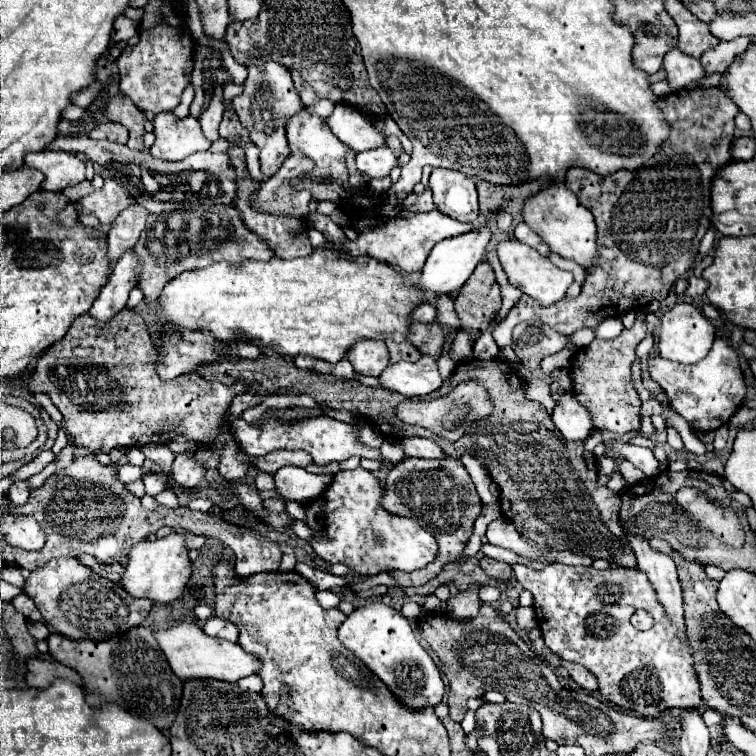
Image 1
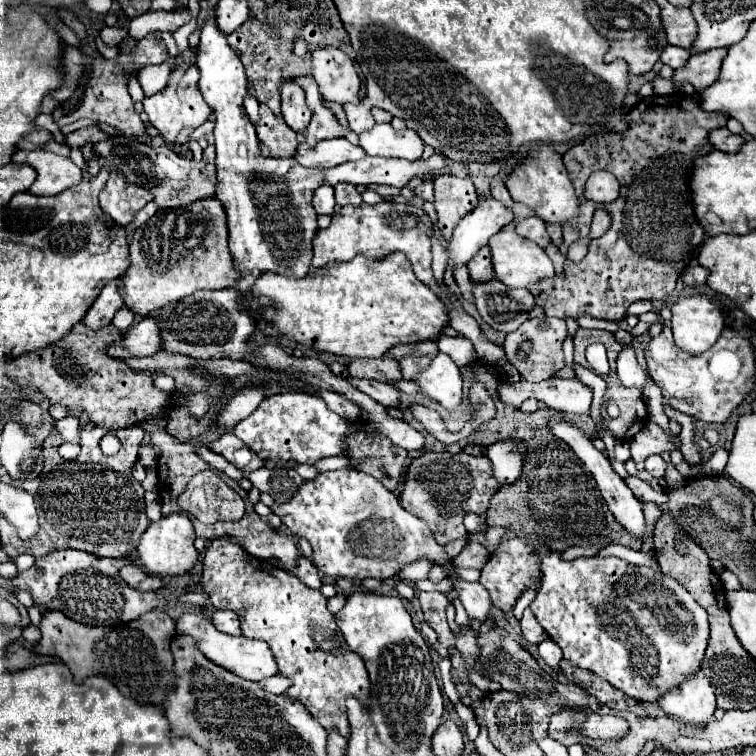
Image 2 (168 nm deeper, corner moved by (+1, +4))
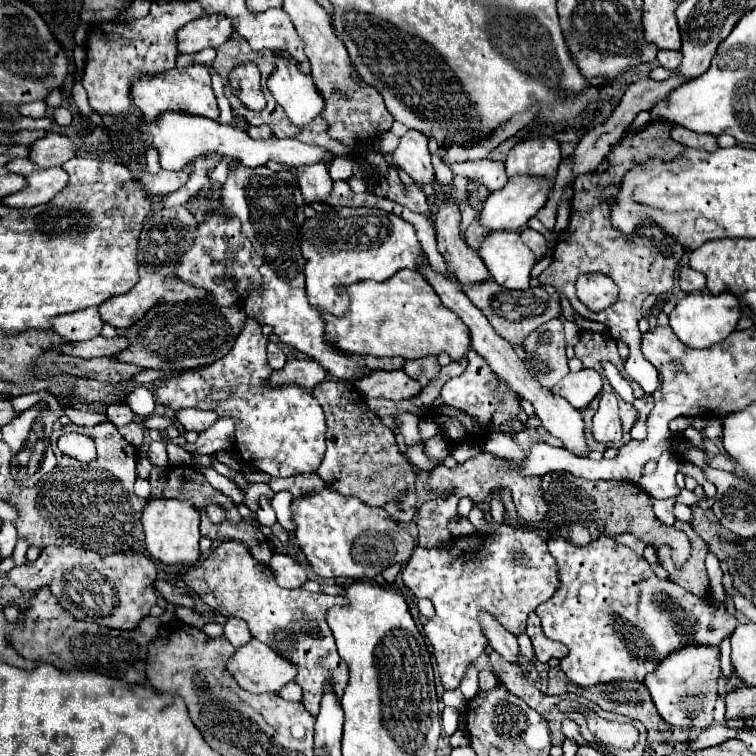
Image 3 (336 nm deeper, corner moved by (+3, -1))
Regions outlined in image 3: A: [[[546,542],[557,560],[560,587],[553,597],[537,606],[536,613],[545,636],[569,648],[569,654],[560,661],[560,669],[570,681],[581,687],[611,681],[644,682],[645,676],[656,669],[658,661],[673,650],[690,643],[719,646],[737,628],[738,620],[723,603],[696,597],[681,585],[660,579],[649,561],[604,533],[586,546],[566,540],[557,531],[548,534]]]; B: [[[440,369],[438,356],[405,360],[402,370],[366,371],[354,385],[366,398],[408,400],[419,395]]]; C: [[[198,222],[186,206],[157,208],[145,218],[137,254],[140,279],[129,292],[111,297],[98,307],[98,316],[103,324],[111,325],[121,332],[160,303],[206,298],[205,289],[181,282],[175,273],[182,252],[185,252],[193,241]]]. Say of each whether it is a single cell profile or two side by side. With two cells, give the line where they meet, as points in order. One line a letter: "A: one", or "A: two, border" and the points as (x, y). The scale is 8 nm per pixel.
A: one
B: two, border (401, 370), (413, 378), (424, 387)
C: one

